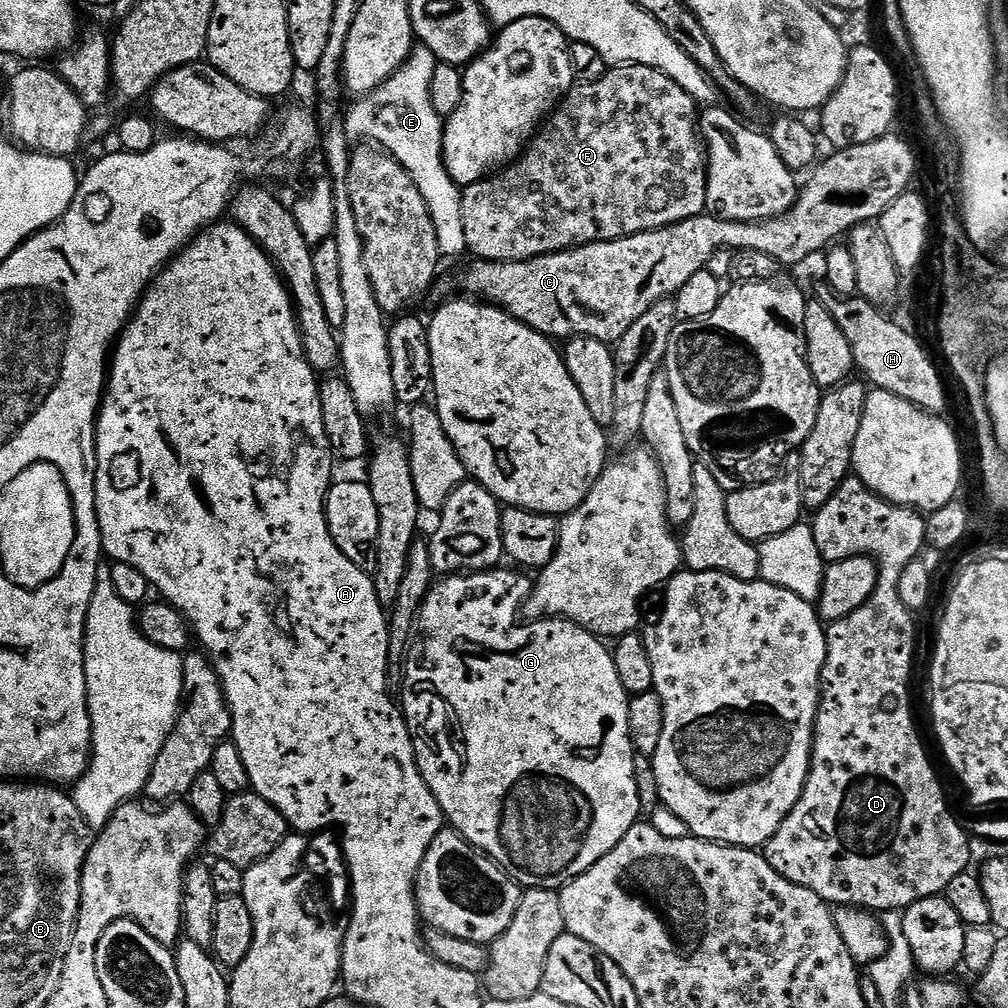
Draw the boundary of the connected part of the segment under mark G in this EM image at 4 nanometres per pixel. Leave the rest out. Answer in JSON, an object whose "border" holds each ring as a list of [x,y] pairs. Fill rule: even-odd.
{"border":[[[497,566],[486,572],[469,572],[467,574],[453,574],[443,577],[439,582],[433,583],[432,588],[428,591],[428,597],[424,599],[424,605],[420,607],[420,614],[416,617],[415,635],[420,635],[420,641],[411,645],[410,651],[406,656],[404,668],[404,700],[402,699],[402,711],[404,721],[408,724],[408,729],[412,735],[412,745],[416,751],[416,765],[422,774],[422,778],[426,782],[428,789],[434,794],[434,798],[438,802],[438,806],[444,812],[444,819],[455,831],[459,832],[469,844],[478,852],[483,852],[485,856],[495,862],[498,867],[503,868],[517,884],[525,889],[529,888],[550,888],[559,890],[565,884],[571,882],[574,878],[578,878],[586,870],[590,870],[590,866],[594,866],[594,862],[598,862],[602,858],[606,858],[606,854],[610,854],[610,850],[614,850],[614,846],[618,846],[618,842],[622,842],[622,838],[626,838],[626,834],[638,823],[642,813],[640,811],[640,803],[638,802],[638,786],[636,785],[636,775],[634,774],[634,762],[637,753],[632,747],[632,739],[630,738],[630,718],[628,717],[628,691],[622,686],[622,681],[618,678],[618,670],[614,670],[614,658],[612,657],[609,645],[601,637],[596,636],[593,632],[587,632],[582,626],[578,626],[569,620],[561,620],[559,618],[545,618],[542,620],[534,620],[524,622],[520,625],[516,621],[516,612],[523,609],[525,600],[532,594],[533,581],[527,580],[525,573],[520,570],[513,570],[511,567]]]}

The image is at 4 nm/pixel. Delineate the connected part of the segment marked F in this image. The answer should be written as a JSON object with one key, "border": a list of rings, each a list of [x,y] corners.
{"border":[[[621,64],[609,67],[602,78],[589,84],[573,83],[572,89],[564,93],[563,100],[541,123],[519,160],[463,189],[462,227],[466,230],[468,252],[477,260],[532,260],[535,256],[549,256],[555,252],[564,252],[567,248],[596,244],[600,240],[621,240],[624,236],[658,230],[701,215],[708,202],[708,161],[704,142],[700,139],[697,116],[697,101],[666,73],[650,66]]]}

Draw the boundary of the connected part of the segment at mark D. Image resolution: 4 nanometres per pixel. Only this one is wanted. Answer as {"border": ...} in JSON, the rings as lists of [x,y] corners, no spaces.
{"border":[[[849,478],[838,486],[838,490],[825,502],[821,508],[815,509],[814,518],[811,517],[810,523],[812,525],[812,533],[814,534],[814,542],[818,546],[820,555],[824,557],[825,561],[835,562],[837,560],[845,560],[846,558],[854,558],[855,556],[871,556],[878,566],[878,582],[874,594],[870,594],[870,598],[862,606],[858,606],[858,610],[854,610],[854,614],[850,614],[841,620],[833,620],[827,625],[826,631],[828,633],[828,649],[826,650],[826,662],[824,669],[820,675],[820,713],[816,716],[816,728],[812,731],[812,764],[808,767],[808,777],[806,778],[806,786],[802,790],[802,798],[798,798],[798,802],[794,806],[794,810],[790,810],[790,814],[786,818],[786,822],[782,822],[782,826],[778,830],[778,834],[774,834],[774,838],[770,838],[770,842],[765,844],[762,849],[762,855],[766,862],[770,862],[770,866],[774,866],[774,870],[778,870],[778,874],[782,874],[782,878],[786,878],[790,882],[794,882],[798,886],[802,886],[806,890],[814,890],[814,894],[818,894],[818,898],[822,898],[830,906],[847,906],[850,908],[862,908],[871,910],[876,914],[883,914],[886,912],[894,912],[908,908],[914,902],[918,902],[922,898],[930,898],[931,896],[938,896],[944,893],[946,886],[950,886],[950,881],[958,878],[958,874],[969,871],[970,864],[968,859],[971,858],[972,852],[968,849],[968,836],[964,833],[962,825],[956,821],[954,813],[948,809],[948,800],[944,797],[944,788],[940,785],[940,780],[936,777],[936,772],[932,769],[932,764],[928,761],[928,752],[924,749],[924,744],[920,741],[920,732],[916,729],[916,720],[912,717],[912,696],[908,693],[908,683],[912,680],[912,659],[916,656],[916,624],[912,621],[914,616],[913,609],[907,608],[902,602],[902,594],[898,594],[898,582],[902,579],[902,570],[906,570],[906,566],[910,566],[910,562],[914,562],[921,555],[920,552],[926,548],[925,540],[927,538],[927,526],[925,524],[925,517],[917,512],[914,508],[907,508],[901,504],[892,504],[888,500],[883,500],[882,497],[877,496],[876,493],[870,492],[868,487],[855,478]]]}

